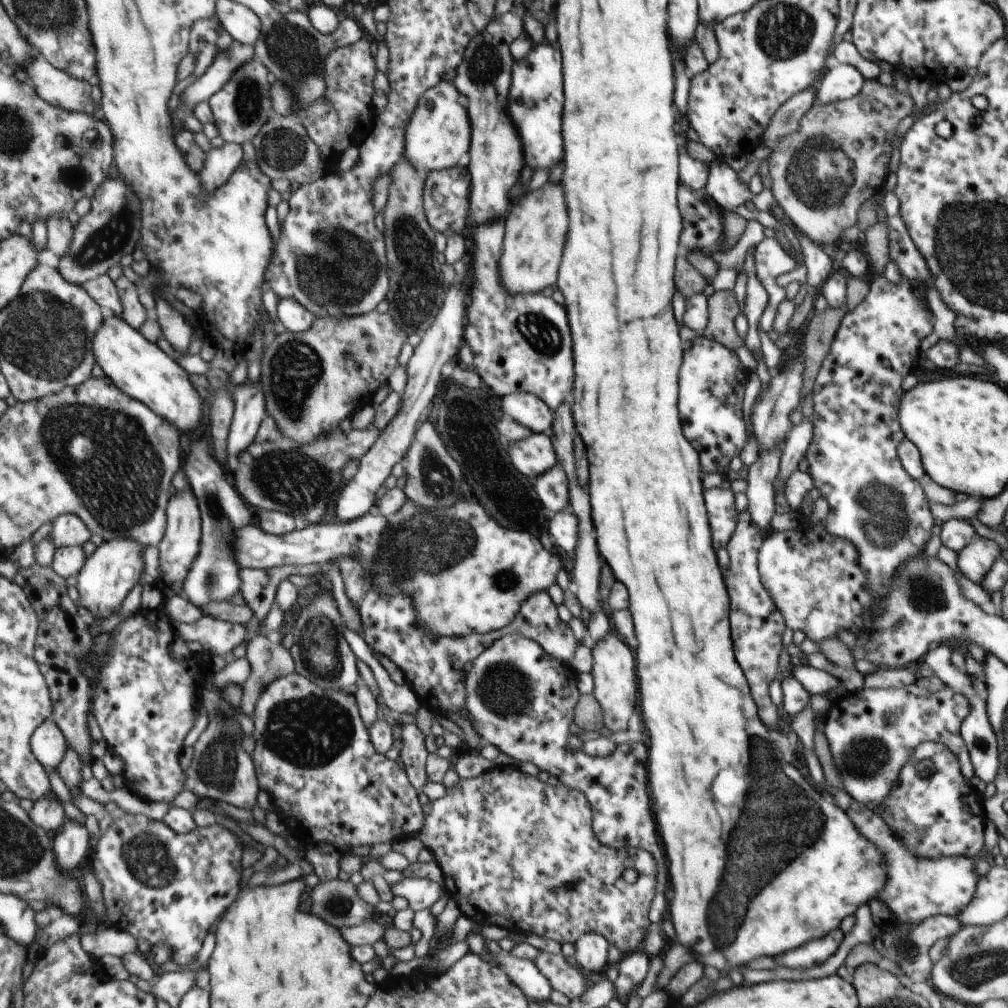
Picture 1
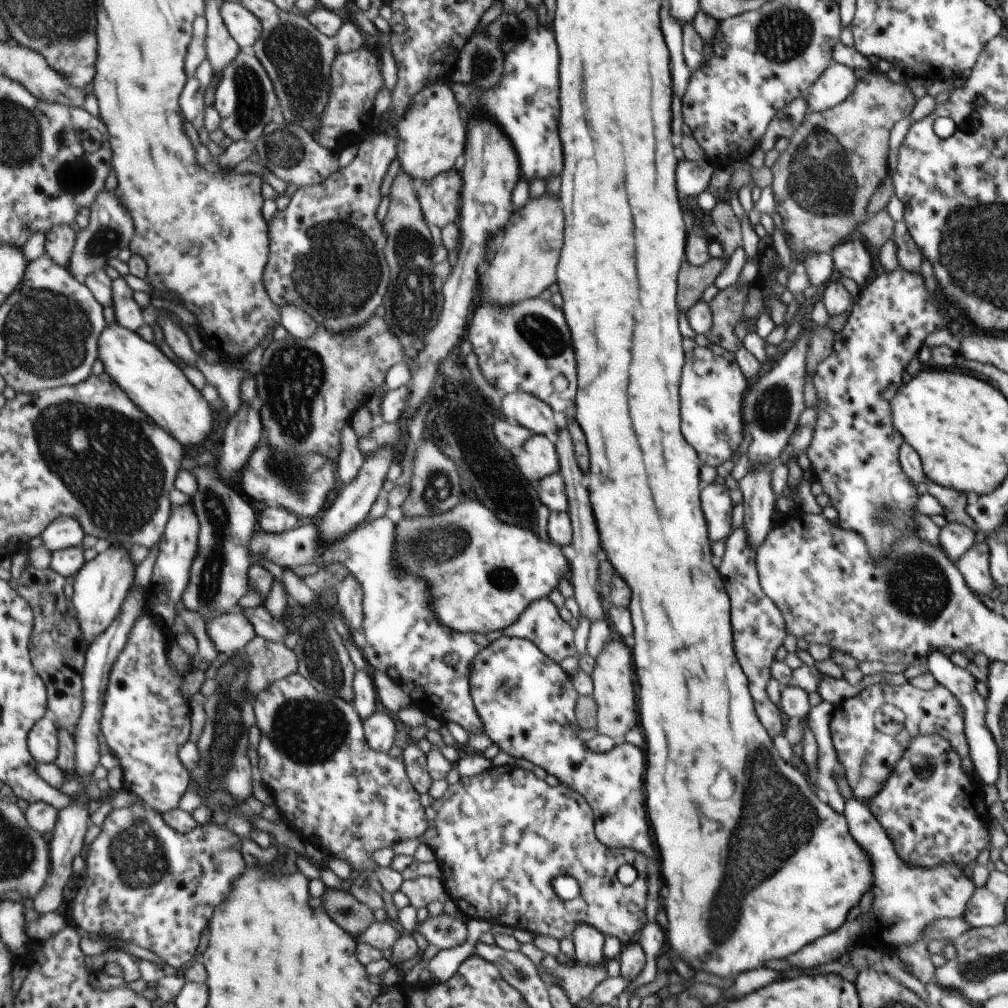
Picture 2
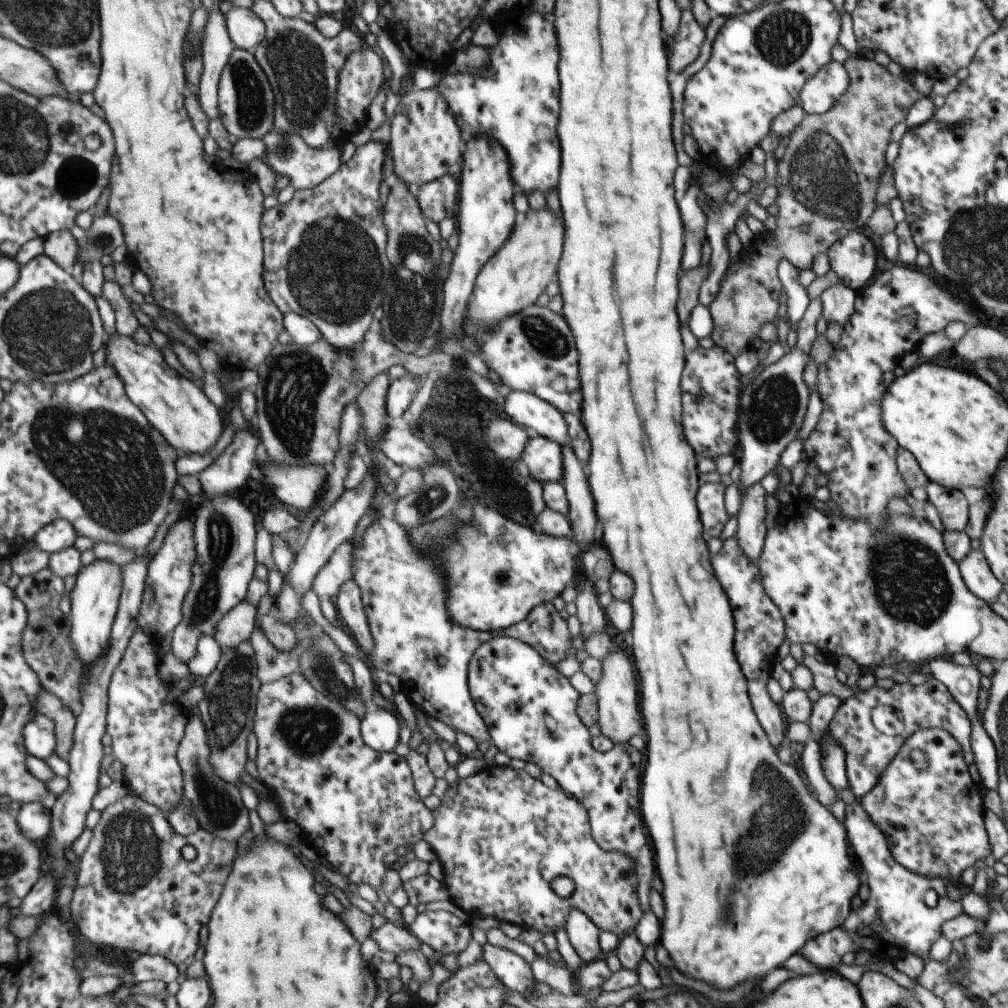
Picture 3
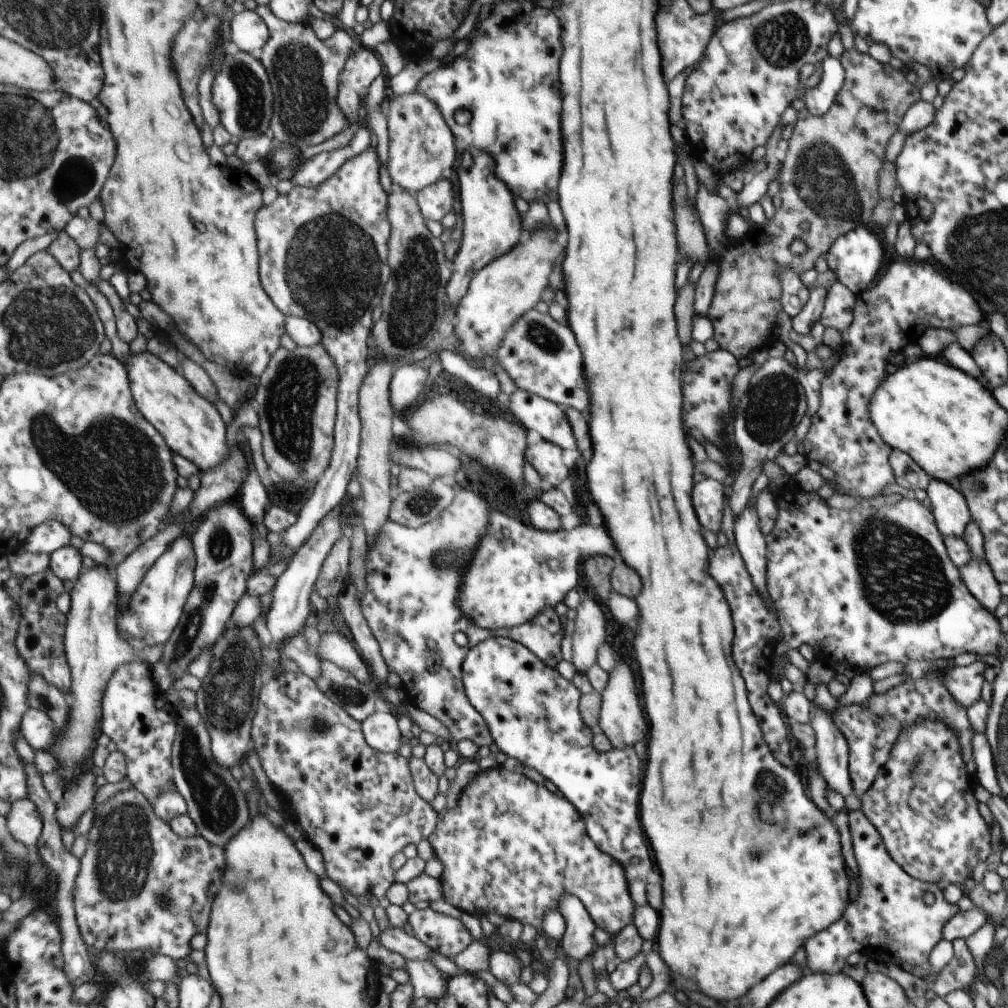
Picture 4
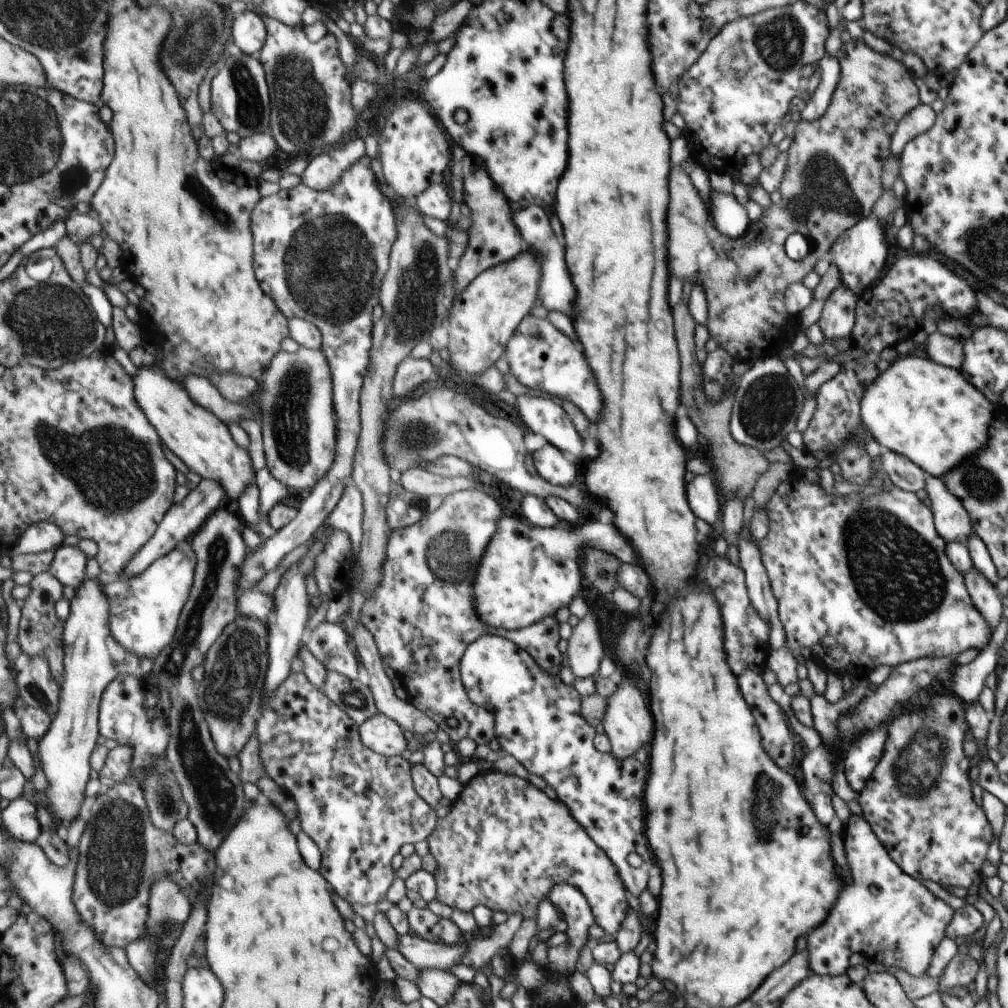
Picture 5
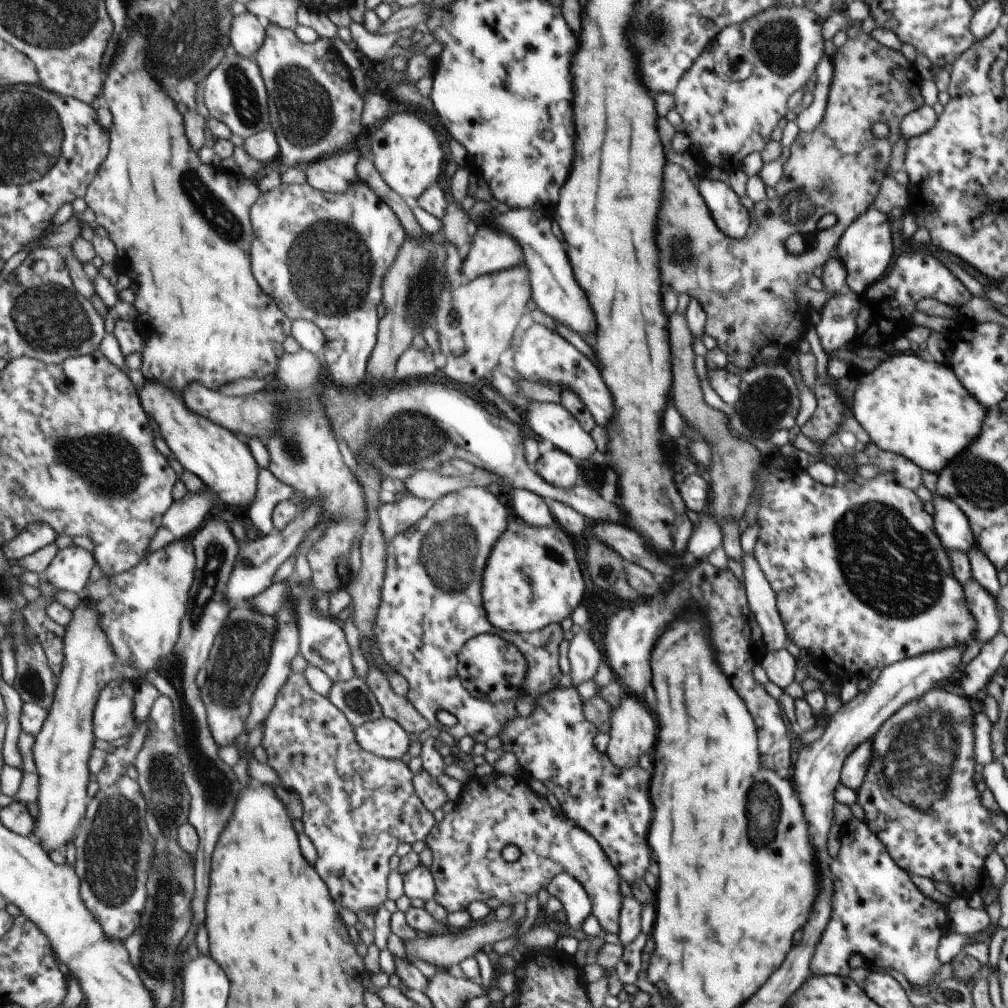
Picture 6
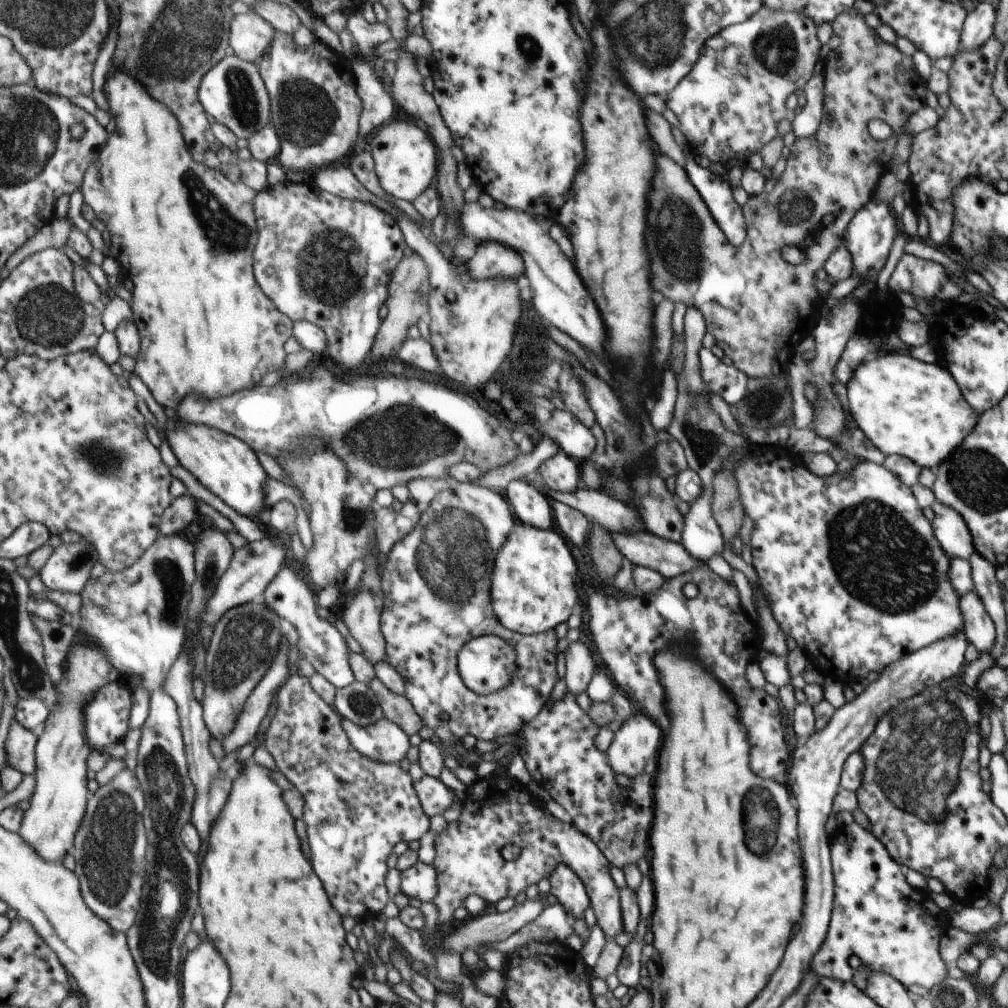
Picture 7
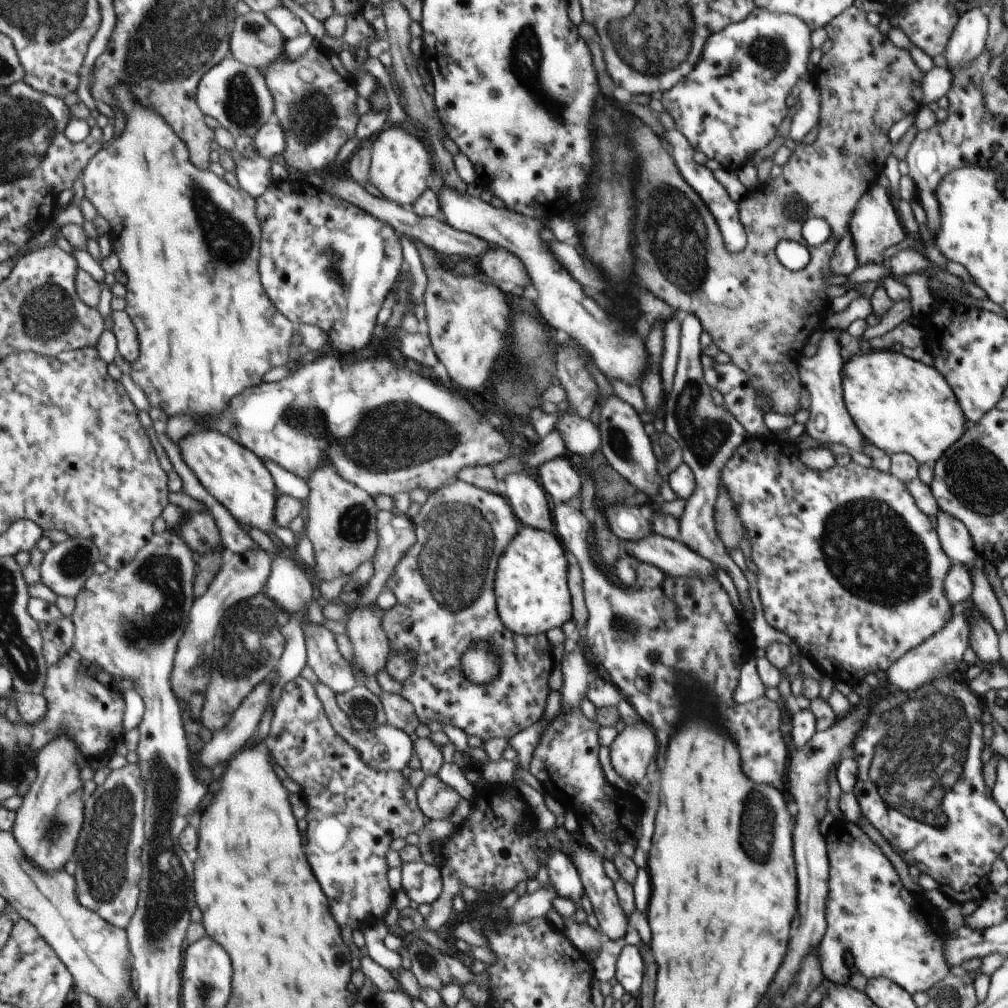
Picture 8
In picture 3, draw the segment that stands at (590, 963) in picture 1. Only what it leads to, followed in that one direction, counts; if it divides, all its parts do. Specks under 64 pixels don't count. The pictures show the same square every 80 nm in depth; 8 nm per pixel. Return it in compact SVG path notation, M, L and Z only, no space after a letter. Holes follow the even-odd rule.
M571 908L567 912L563 926L569 944L582 964L595 960L599 954L599 930L593 922L581 910Z

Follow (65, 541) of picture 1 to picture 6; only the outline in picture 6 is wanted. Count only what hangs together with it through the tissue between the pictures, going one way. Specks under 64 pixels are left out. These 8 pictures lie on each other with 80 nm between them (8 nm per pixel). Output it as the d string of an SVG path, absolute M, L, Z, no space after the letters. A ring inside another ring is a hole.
M35 523L10 540L3 552L11 560L21 560L24 556L32 555L38 550L53 544L60 534L49 523Z

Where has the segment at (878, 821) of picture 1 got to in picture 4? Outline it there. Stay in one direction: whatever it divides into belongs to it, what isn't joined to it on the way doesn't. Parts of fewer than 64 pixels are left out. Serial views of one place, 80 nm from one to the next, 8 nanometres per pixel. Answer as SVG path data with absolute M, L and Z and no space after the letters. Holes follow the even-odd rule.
M860 809L846 813L859 890L854 900L847 900L839 921L807 938L806 946L803 946L807 971L819 974L844 972L846 958L854 952L871 961L925 968L933 946L942 939L943 926L959 912L958 907L945 901L941 885L911 878L891 859L878 831ZM926 892L935 897L931 905L922 900Z

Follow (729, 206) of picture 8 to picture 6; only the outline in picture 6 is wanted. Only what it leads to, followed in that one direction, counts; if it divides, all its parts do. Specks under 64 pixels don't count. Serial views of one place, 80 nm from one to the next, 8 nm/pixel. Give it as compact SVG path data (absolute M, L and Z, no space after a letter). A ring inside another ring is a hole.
M705 174L696 178L696 187L715 226L729 238L743 238L750 222L748 211L739 203L738 196L725 183L713 181Z

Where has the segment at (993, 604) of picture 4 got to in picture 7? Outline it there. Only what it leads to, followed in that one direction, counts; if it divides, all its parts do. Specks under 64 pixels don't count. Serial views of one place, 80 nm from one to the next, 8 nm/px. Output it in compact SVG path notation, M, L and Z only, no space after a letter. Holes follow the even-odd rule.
M968 590L959 600L963 610L964 628L962 633L967 642L973 644L977 652L987 652L993 646L995 629L977 593Z

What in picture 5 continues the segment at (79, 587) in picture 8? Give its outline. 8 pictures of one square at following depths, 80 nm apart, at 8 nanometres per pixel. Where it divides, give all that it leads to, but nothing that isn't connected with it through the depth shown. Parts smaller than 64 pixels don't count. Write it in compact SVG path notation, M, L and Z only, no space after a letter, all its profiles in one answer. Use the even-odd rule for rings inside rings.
M61 546L55 554L55 560L51 564L50 572L63 584L77 590L88 581L87 562L89 556L76 546Z

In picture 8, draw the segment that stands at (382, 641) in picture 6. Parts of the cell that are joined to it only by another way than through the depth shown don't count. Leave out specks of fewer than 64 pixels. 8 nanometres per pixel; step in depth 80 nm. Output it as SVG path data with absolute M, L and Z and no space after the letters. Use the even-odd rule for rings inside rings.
M459 479L453 485L443 485L431 492L410 519L414 541L394 564L384 587L393 593L396 600L391 608L384 611L382 620L390 652L414 654L413 672L401 682L399 694L411 703L418 720L426 726L431 723L449 724L482 741L513 736L543 716L550 691L548 678L555 665L551 659L553 645L547 641L545 633L527 637L509 630L499 618L494 598L493 574L497 570L498 558L523 524L503 494L480 489ZM481 642L489 643L500 660L498 677L488 685L473 684L461 672L461 654Z

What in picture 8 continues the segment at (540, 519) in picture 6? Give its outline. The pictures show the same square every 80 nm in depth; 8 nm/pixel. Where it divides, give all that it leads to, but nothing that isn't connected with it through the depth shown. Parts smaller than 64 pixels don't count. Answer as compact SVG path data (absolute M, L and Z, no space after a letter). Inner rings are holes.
M509 473L503 479L507 502L514 509L519 522L527 527L553 531L554 524L545 491L542 486L524 476L525 473Z

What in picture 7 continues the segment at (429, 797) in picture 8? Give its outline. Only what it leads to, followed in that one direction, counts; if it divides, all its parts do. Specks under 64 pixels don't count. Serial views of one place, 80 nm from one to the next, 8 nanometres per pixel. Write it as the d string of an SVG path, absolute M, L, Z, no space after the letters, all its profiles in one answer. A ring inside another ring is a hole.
M423 775L413 781L423 812L429 816L441 814L454 800L454 794L437 778Z

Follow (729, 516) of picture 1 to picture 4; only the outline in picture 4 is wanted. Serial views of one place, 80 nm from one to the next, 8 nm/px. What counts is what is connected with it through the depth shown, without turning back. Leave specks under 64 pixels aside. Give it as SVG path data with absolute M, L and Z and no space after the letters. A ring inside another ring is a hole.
M705 478L699 484L695 484L695 510L699 510L699 522L703 522L703 528L709 532L718 532L722 519L722 506L725 485L716 480Z

